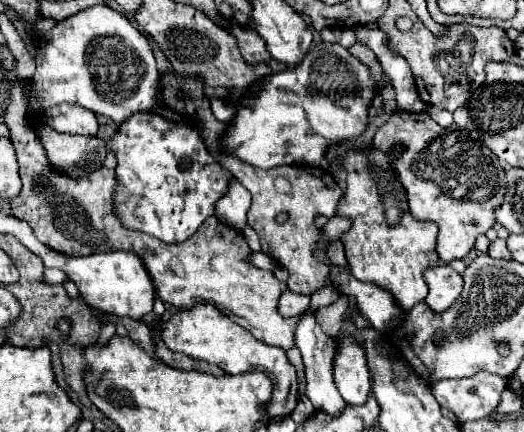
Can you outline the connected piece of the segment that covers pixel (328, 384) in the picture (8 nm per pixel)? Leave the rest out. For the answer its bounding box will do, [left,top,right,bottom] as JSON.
[295,308,345,416]

